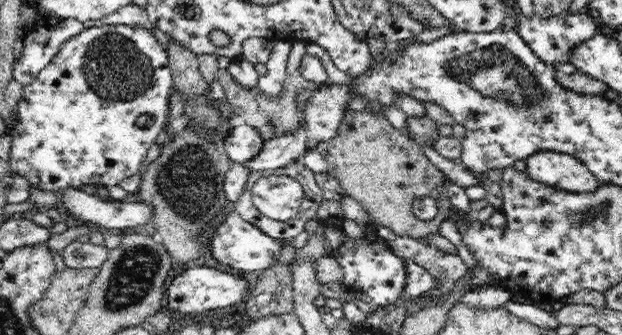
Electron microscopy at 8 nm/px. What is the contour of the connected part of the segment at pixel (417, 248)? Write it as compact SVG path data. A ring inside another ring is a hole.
M396 235L394 240L388 242L388 246L396 256L402 259L410 258L424 267L435 279L443 280L440 287L428 290L420 297L448 294L452 291L454 283L466 274L467 266L458 255L454 256L430 247L426 242L410 236Z

